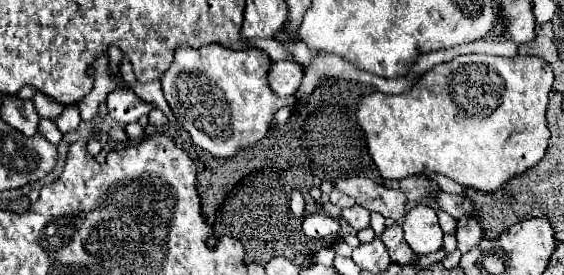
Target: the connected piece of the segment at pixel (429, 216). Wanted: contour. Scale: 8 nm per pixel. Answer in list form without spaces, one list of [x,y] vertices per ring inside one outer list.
[[[417,205],[405,215],[403,223],[405,241],[415,255],[427,255],[439,251],[443,245],[443,231],[437,223],[437,215],[429,205]]]

